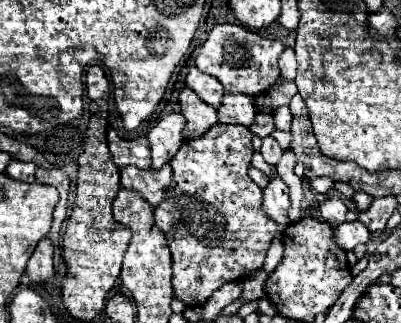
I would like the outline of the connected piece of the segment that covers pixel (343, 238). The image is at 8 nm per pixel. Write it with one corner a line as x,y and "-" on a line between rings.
344,222
334,228
334,240
342,250
354,250
358,244
366,244
370,240
370,232
362,222

